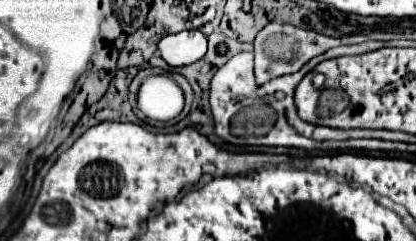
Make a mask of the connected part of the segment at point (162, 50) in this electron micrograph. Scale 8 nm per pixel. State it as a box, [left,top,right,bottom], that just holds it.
[159,30,207,68]

